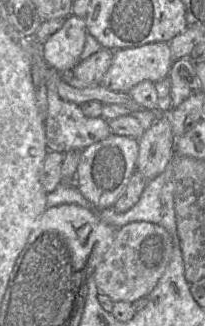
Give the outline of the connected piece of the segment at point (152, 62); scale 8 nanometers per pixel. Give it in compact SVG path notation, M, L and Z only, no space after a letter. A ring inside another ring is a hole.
M156 42L114 51L112 63L100 85L110 91L128 92L142 81L156 83L167 76L173 58L169 43Z

